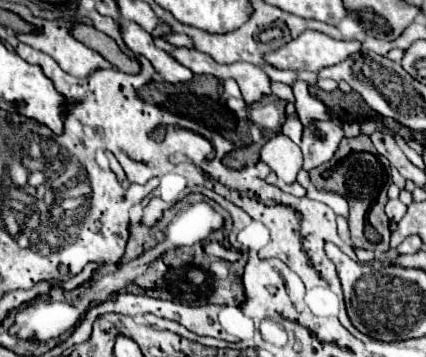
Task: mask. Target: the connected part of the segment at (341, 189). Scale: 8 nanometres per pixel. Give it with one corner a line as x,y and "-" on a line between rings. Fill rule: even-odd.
349,153
343,161
339,161
333,167
333,171
329,175
319,173
319,169
311,169
309,175
311,175
311,183
319,191
331,191
331,193
337,193
337,195
347,199
347,203
349,203
347,221
349,221
349,231
351,231
353,245
361,247
361,249
373,249
373,245
363,237
363,221
365,221
365,215
367,215
369,207
375,203
375,199
377,199
377,195
383,187
383,181
387,179
385,167
381,165
381,161
371,153

